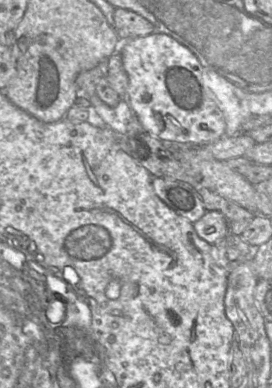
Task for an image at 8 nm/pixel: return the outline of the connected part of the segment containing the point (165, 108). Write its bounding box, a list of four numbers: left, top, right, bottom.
[119,33,226,145]

